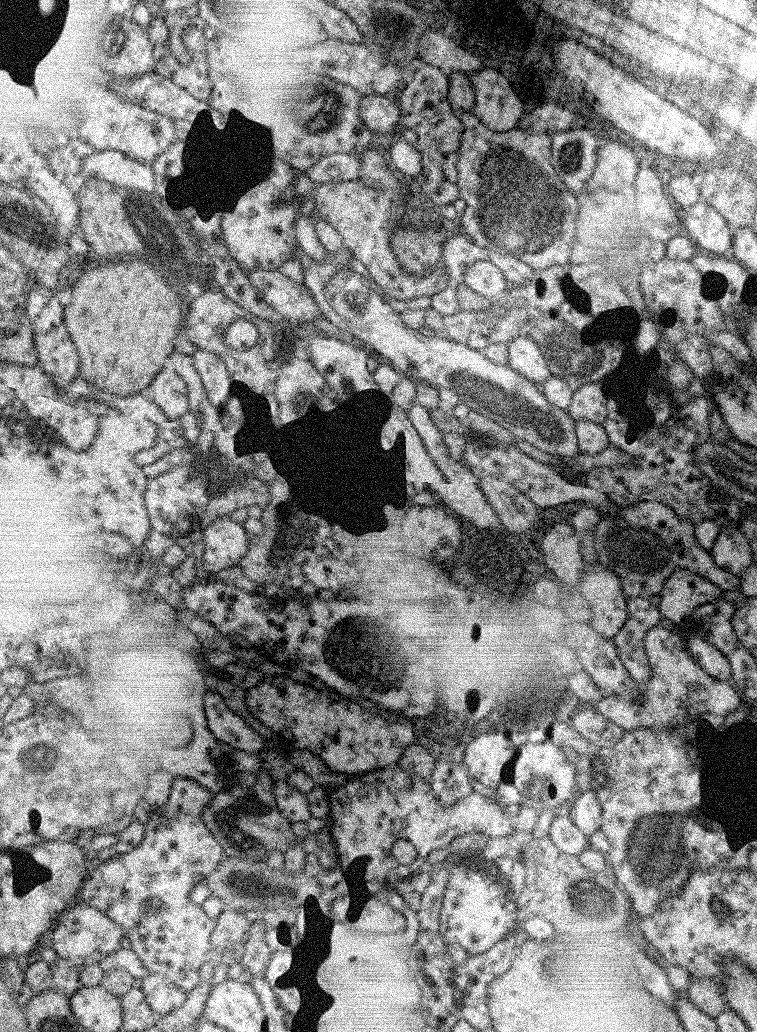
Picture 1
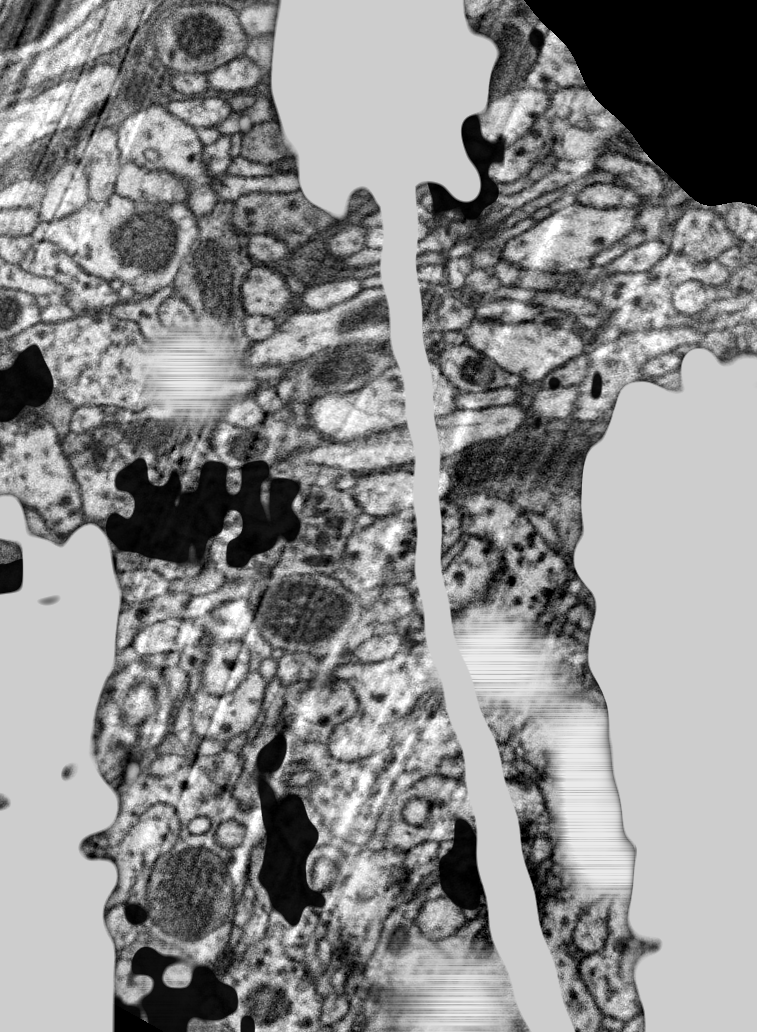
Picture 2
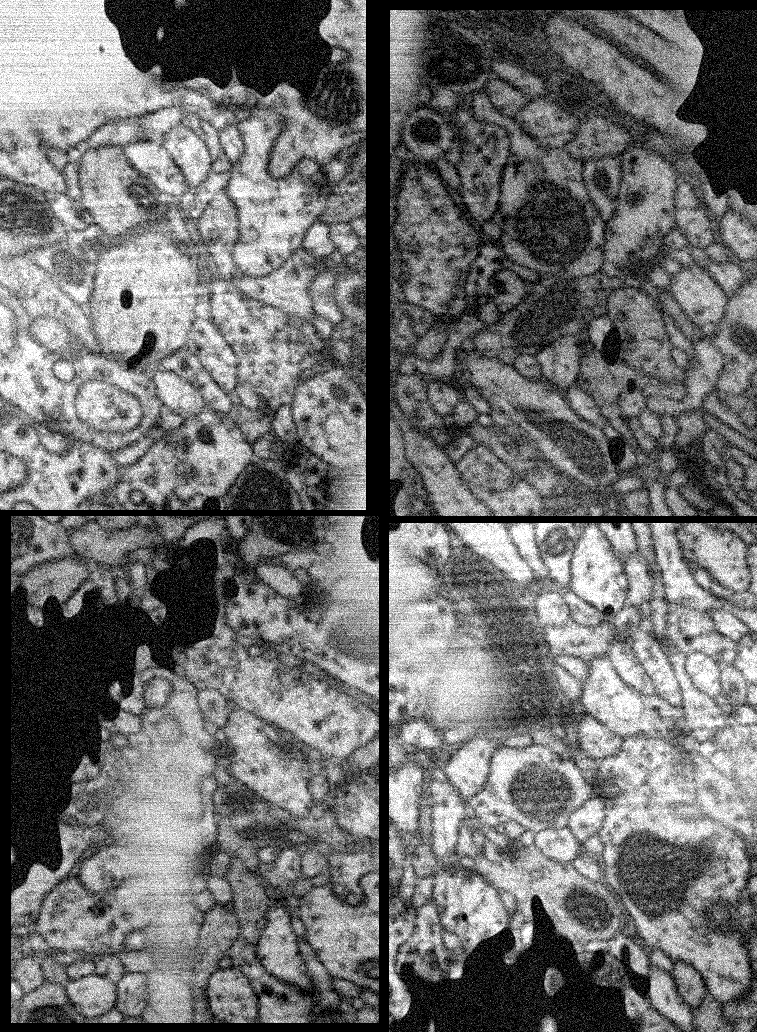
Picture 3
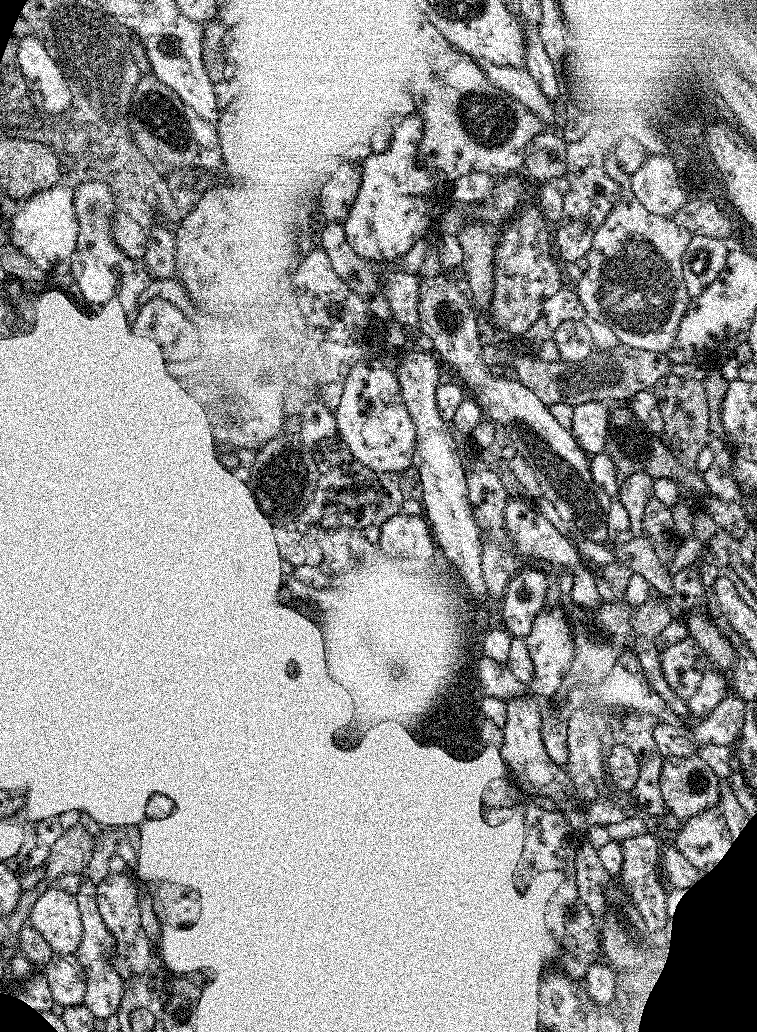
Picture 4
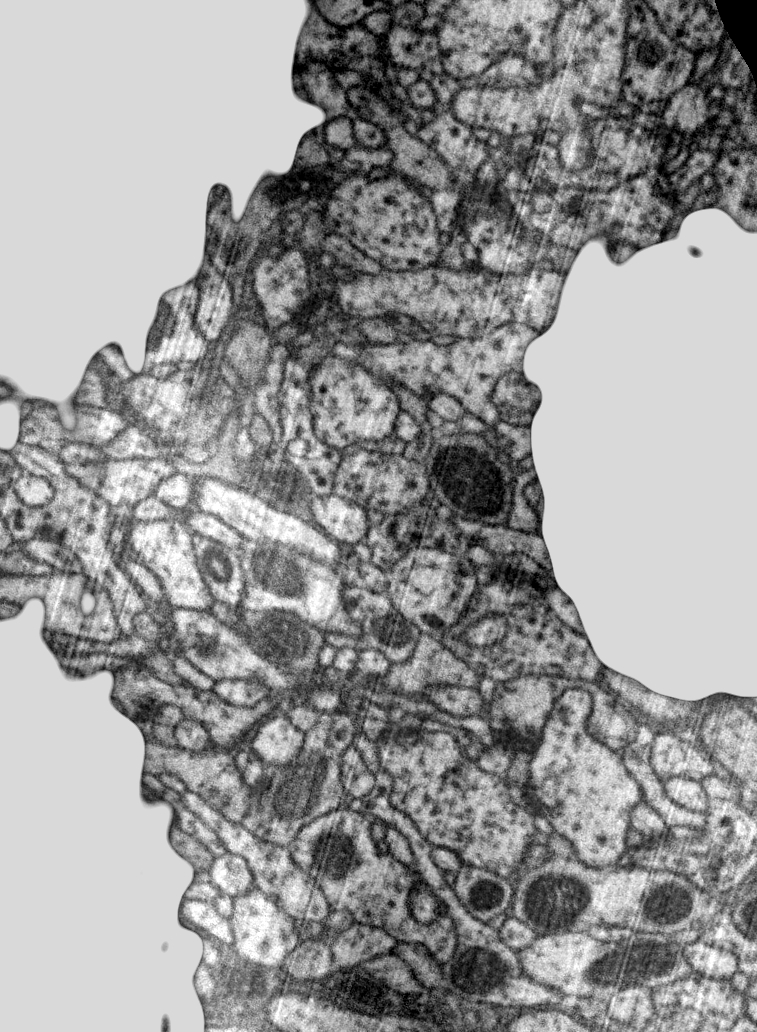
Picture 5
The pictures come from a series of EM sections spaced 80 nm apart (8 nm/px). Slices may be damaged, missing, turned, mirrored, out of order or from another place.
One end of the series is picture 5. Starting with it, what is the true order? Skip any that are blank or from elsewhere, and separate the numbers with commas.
5, 2, 3, 4, 1

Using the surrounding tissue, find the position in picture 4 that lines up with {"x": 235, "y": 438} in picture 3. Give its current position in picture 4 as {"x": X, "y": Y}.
{"x": 282, "y": 404}

